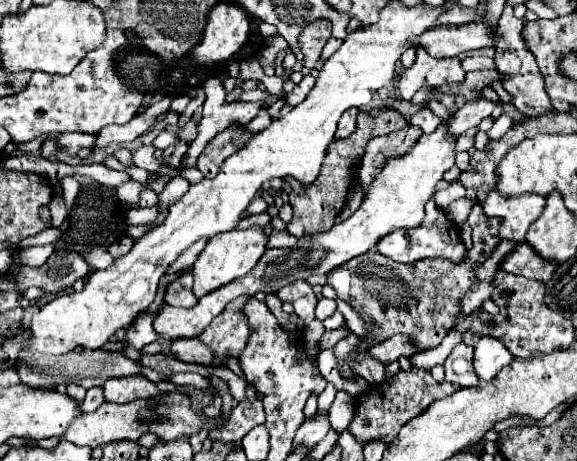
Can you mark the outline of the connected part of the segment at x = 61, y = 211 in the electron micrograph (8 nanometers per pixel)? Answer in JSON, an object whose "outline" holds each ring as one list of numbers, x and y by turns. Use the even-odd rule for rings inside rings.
{"outline":[[61,198,51,200,51,220,54,227,59,227,68,217,65,202]]}

